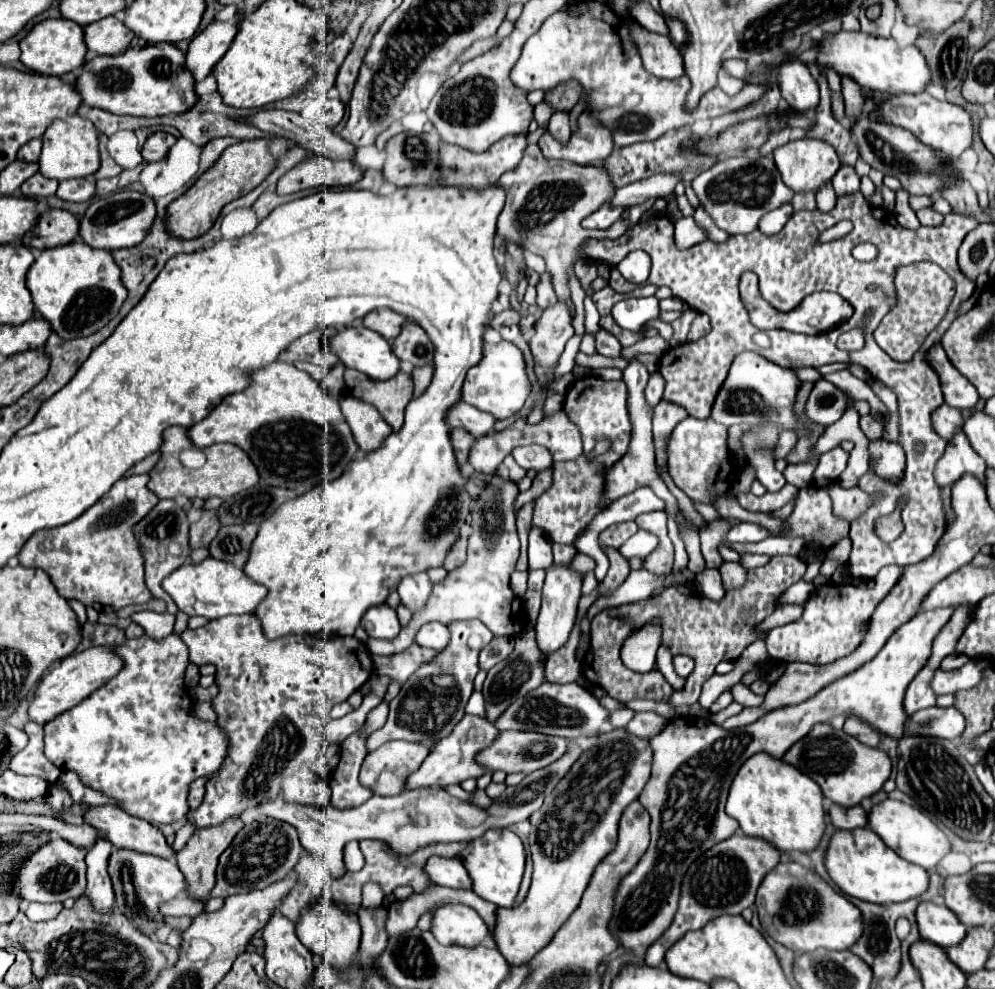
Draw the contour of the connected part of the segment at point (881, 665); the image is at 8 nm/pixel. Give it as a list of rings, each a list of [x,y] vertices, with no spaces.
[[[944,608],[918,612],[888,638],[876,658],[866,662],[854,674],[828,684],[798,706],[772,710],[750,726],[724,730],[710,722],[710,718],[678,716],[672,718],[672,722],[668,722],[664,730],[652,738],[652,774],[638,798],[652,816],[652,840],[638,866],[620,882],[616,890],[614,916],[610,922],[610,932],[624,948],[630,948],[636,956],[644,956],[646,948],[662,936],[676,914],[680,882],[688,866],[700,854],[704,854],[704,850],[730,838],[738,830],[738,822],[724,812],[724,804],[730,780],[750,756],[768,752],[774,758],[782,758],[792,744],[812,730],[814,724],[828,722],[838,714],[858,716],[886,736],[904,736],[904,692],[928,662],[932,642],[952,614],[954,610]]]

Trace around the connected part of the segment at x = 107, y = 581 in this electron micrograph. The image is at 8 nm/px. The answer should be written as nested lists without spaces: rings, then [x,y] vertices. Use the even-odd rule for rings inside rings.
[[[128,476],[120,478],[92,510],[86,510],[76,522],[68,526],[58,526],[56,530],[40,530],[24,544],[18,560],[22,566],[44,570],[54,582],[56,590],[66,600],[78,600],[84,606],[100,604],[120,610],[132,604],[146,604],[152,594],[144,584],[144,558],[140,542],[132,534],[132,526],[140,522],[158,502],[158,496],[148,490],[148,476]],[[44,540],[52,540],[54,550],[48,554],[40,552]]]

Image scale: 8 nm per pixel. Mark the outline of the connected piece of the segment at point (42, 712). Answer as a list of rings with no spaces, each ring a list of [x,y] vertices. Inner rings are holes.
[[[96,646],[96,648],[88,648],[88,650],[80,652],[80,654],[66,656],[64,660],[60,660],[60,664],[56,664],[40,680],[38,688],[34,690],[32,702],[28,706],[30,720],[36,722],[36,724],[50,722],[52,718],[62,714],[64,710],[70,710],[72,706],[80,704],[88,694],[92,694],[96,688],[100,688],[104,682],[108,682],[114,674],[118,674],[118,670],[122,666],[124,666],[124,662],[108,646]]]

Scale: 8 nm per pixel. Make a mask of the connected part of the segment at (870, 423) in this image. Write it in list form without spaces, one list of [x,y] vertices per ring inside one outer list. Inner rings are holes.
[[[872,416],[862,418],[862,420],[860,420],[860,428],[862,428],[862,432],[864,432],[870,440],[874,440],[874,438],[882,436],[882,432],[884,432],[884,424],[882,424],[880,420],[872,418]]]

